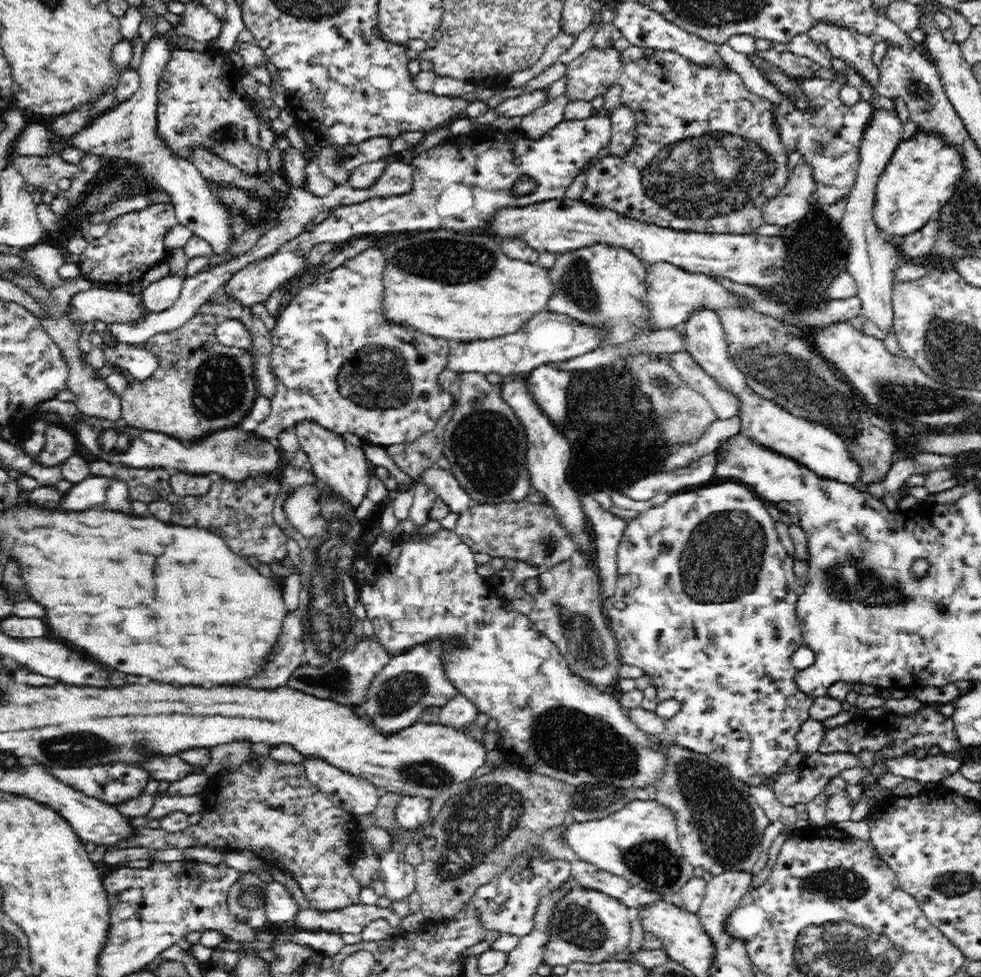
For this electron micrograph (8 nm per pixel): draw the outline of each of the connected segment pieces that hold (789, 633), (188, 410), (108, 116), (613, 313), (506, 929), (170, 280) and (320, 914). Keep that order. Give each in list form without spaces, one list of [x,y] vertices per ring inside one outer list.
[[[732,482],[702,487],[695,491],[676,493],[661,505],[642,511],[635,519],[627,522],[618,548],[618,582],[614,596],[614,602],[622,601],[626,607],[619,610],[608,604],[604,614],[609,618],[612,631],[619,641],[622,662],[639,666],[646,676],[652,678],[652,683],[657,688],[657,703],[665,700],[680,703],[679,712],[663,722],[668,730],[668,740],[694,752],[701,752],[702,755],[717,757],[720,764],[726,765],[734,776],[750,784],[761,784],[760,779],[764,776],[774,780],[782,772],[786,761],[796,753],[797,734],[803,724],[811,719],[808,708],[812,706],[813,699],[798,691],[794,680],[797,670],[791,663],[794,650],[803,645],[795,608],[803,590],[800,578],[794,572],[796,560],[788,554],[780,541],[775,521],[764,506],[766,502],[758,500],[754,494],[756,493],[750,492],[748,488]]]
[[[194,315],[184,326],[170,332],[156,332],[141,344],[152,354],[157,368],[146,380],[135,380],[121,392],[123,419],[134,428],[161,432],[178,439],[208,435],[224,427],[237,426],[251,410],[259,395],[255,379],[256,358],[251,349],[220,344],[216,338],[216,317]]]
[[[183,15],[181,17],[182,21],[172,24],[168,32],[154,34],[145,44],[143,59],[136,71],[139,74],[140,87],[129,100],[96,116],[90,124],[80,128],[79,132],[70,137],[58,135],[56,129],[51,126],[51,120],[40,119],[36,124],[26,125],[12,143],[8,156],[9,160],[15,157],[48,158],[60,156],[66,148],[76,148],[84,152],[84,155],[94,154],[128,161],[144,170],[155,189],[170,194],[171,204],[180,225],[187,226],[196,235],[211,242],[215,253],[226,252],[233,243],[228,239],[231,225],[229,212],[214,199],[210,191],[210,182],[204,178],[203,172],[187,157],[176,153],[172,145],[160,135],[160,119],[158,119],[160,82],[172,53],[177,48],[177,38],[184,35],[181,30],[185,25],[185,18]]]
[[[594,242],[582,248],[557,253],[554,266],[547,270],[547,275],[552,283],[552,294],[548,298],[546,310],[584,320],[588,324],[613,324],[616,326],[613,328],[615,331],[606,343],[626,342],[638,334],[638,329],[628,324],[630,320],[638,320],[644,312],[641,300],[644,298],[646,271],[644,261],[631,248],[611,242]]]
[[[539,842],[530,851],[516,854],[507,868],[486,884],[474,888],[466,906],[474,913],[476,923],[484,932],[488,930],[523,937],[535,929],[535,918],[541,900],[560,891],[570,878],[571,861],[553,856],[553,852],[549,852]]]
[[[170,274],[166,278],[145,285],[142,293],[146,306],[153,312],[168,310],[178,300],[183,281],[180,277]]]
[[[366,901],[351,904],[336,910],[320,910],[319,908],[298,908],[292,924],[300,931],[326,932],[330,934],[362,934],[364,929],[376,918],[386,918],[390,926],[401,930],[401,918],[394,914],[391,907],[382,908],[378,905],[368,905]]]

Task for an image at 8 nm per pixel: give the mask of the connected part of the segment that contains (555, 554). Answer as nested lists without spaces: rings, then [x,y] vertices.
[[[525,499],[522,501],[508,501],[500,504],[484,504],[472,507],[461,514],[461,519],[456,523],[453,531],[466,543],[474,553],[488,554],[493,558],[502,558],[504,561],[513,559],[517,562],[526,562],[540,570],[548,570],[572,558],[577,551],[576,545],[558,521],[552,506],[545,500],[532,503]]]

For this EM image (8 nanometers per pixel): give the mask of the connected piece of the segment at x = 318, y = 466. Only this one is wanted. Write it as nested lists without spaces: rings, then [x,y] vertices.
[[[302,423],[295,431],[301,448],[309,457],[308,462],[313,464],[315,476],[320,478],[332,493],[348,502],[350,508],[358,510],[362,500],[368,497],[369,482],[374,469],[366,458],[363,446],[350,445],[341,435],[328,431],[316,423]]]

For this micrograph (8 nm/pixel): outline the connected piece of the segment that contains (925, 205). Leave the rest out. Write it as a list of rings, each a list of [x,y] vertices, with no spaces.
[[[918,134],[901,143],[898,150],[896,150],[896,154],[892,156],[891,163],[888,164],[887,169],[880,176],[876,187],[873,220],[884,239],[895,245],[905,236],[910,236],[929,224],[934,215],[940,213],[940,210],[947,204],[947,200],[953,195],[956,182],[963,174],[962,170],[964,170],[964,165],[962,165],[962,159],[960,159],[958,152],[952,148],[946,148],[934,136],[929,138],[924,134]]]

